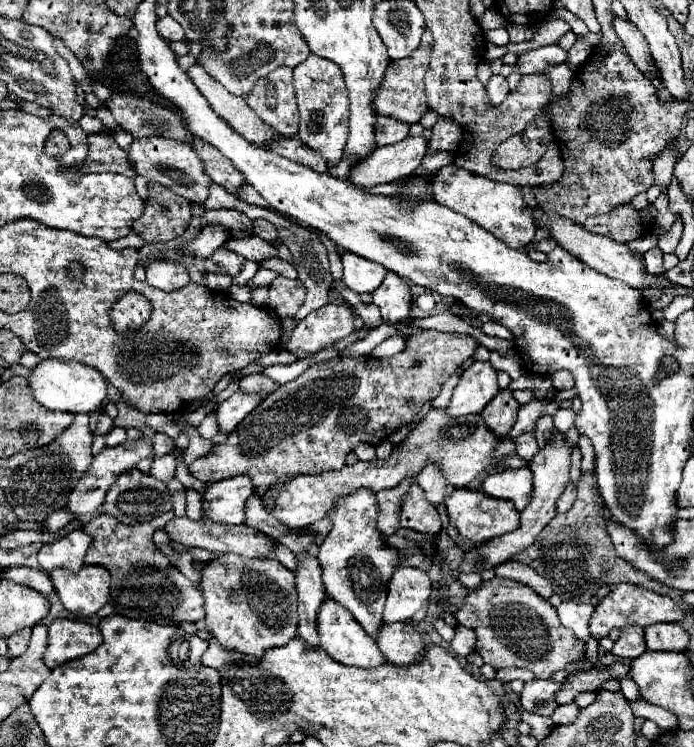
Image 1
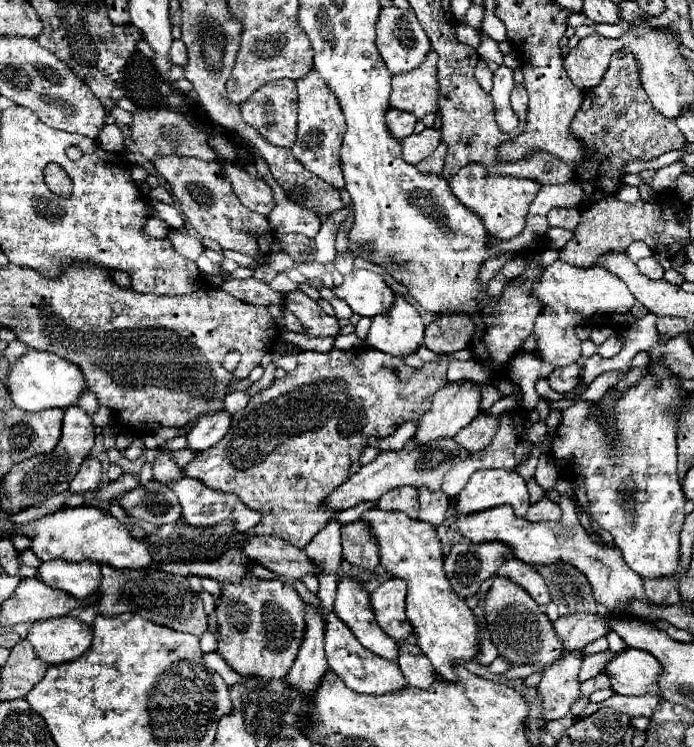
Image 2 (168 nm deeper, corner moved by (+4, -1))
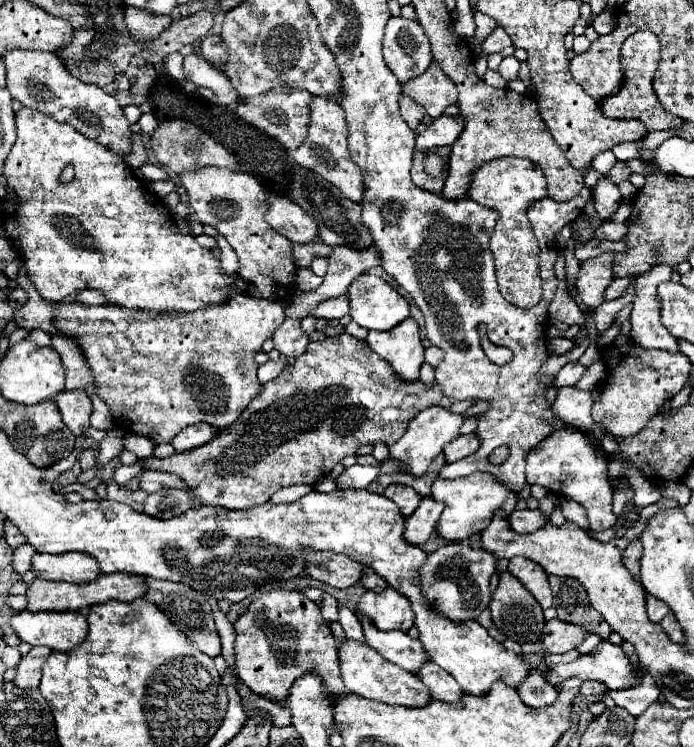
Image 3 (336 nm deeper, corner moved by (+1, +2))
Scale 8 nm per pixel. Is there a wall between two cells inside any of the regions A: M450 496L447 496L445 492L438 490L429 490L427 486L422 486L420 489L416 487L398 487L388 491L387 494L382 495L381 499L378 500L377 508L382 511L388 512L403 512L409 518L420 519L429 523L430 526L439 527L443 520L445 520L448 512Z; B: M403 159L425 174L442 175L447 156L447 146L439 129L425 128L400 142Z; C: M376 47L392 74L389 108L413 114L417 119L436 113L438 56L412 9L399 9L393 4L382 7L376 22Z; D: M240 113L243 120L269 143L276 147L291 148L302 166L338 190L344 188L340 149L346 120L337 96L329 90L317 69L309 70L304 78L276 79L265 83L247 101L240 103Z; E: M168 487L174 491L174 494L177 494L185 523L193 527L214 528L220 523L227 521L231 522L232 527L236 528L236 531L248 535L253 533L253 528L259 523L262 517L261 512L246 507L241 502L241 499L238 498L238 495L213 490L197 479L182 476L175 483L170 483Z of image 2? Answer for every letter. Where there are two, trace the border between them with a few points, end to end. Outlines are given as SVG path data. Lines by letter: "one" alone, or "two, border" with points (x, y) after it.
A: two, border (419, 489), (417, 491), (417, 501), (419, 503), (417, 518)
B: two, border (441, 139), (436, 144), (436, 147), (415, 165)
C: two, border (432, 48), (414, 69), (406, 70), (403, 73), (396, 73), (392, 76)
D: two, border (294, 80), (297, 93), (297, 127), (291, 148)
E: one

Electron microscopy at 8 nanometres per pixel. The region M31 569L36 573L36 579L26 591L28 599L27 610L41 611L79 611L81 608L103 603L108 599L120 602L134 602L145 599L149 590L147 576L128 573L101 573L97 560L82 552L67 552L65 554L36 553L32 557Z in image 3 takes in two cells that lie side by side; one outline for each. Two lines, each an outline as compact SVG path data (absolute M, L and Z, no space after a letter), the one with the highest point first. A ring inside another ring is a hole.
M82 552L65 554L36 553L31 569L36 577L48 581L64 581L73 584L93 582L101 575L97 560Z
M101 573L93 582L73 584L64 581L41 580L36 577L26 591L28 599L27 610L31 612L41 611L79 611L81 608L103 603L108 599L120 602L134 602L134 600L145 599L145 593L149 590L147 576L128 573Z

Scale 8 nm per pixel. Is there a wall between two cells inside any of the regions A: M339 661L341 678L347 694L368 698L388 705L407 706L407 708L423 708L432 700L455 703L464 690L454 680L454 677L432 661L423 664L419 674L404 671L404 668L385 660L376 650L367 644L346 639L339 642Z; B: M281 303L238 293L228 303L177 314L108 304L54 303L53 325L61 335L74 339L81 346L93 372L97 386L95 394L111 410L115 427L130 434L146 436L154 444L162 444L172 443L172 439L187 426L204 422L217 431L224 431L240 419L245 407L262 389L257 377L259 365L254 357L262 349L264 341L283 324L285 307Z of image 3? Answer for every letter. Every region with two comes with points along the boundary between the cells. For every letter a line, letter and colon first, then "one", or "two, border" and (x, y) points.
A: two, border (418, 675), (417, 677), (427, 687), (433, 699)
B: one

